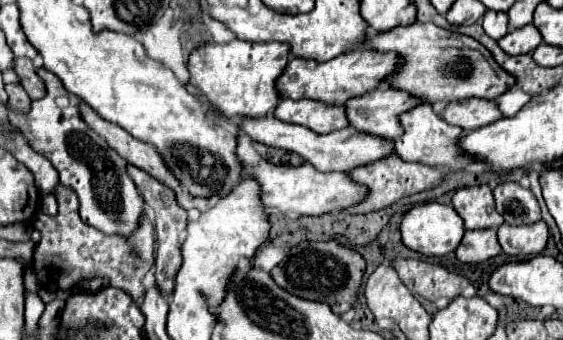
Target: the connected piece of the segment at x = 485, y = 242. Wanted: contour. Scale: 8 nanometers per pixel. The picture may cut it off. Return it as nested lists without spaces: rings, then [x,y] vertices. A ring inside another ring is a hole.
[[[477,229],[477,231],[465,233],[455,255],[457,255],[459,263],[483,263],[483,261],[495,257],[499,251],[501,251],[501,245],[497,241],[497,231],[495,229]]]

